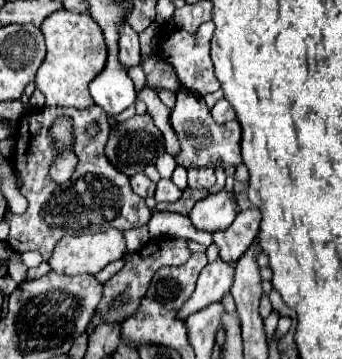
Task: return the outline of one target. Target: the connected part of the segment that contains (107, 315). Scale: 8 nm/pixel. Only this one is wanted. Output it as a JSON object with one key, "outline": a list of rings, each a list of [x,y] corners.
{"outline":[[[165,238],[165,240],[151,240],[147,242],[143,248],[135,250],[135,252],[127,252],[123,256],[125,266],[103,284],[103,296],[101,302],[97,304],[97,314],[93,314],[93,320],[87,326],[87,334],[93,332],[93,328],[97,328],[97,324],[121,324],[125,318],[133,316],[133,312],[137,312],[147,286],[153,278],[153,274],[163,268],[163,266],[183,266],[187,260],[191,258],[191,250],[187,248],[187,242],[183,238]]]}

